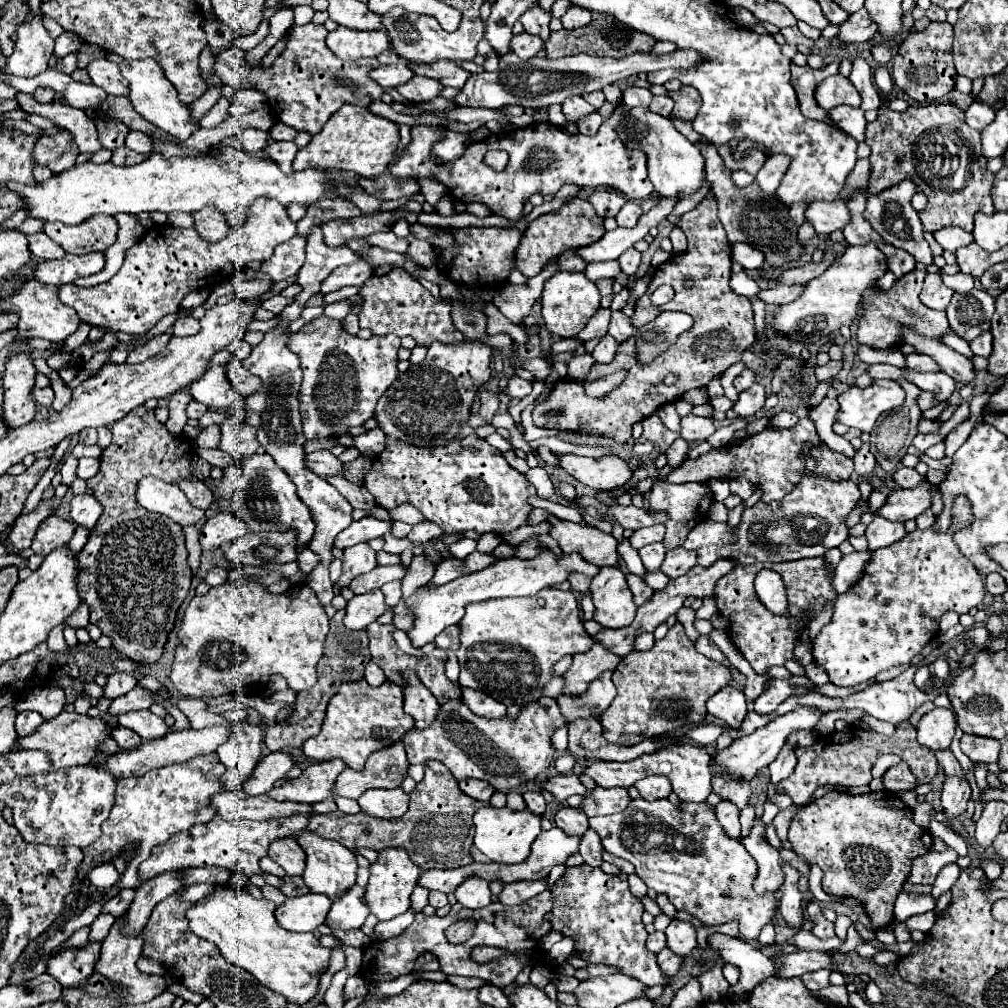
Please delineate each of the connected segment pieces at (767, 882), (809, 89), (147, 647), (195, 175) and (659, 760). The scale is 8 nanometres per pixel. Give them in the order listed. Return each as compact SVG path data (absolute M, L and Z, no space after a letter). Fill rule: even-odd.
M754 820L750 836L740 838L742 846L750 852L750 856L758 864L758 876L754 880L754 890L758 892L758 896L762 896L762 892L776 892L782 886L782 868L778 864L780 854L776 848L762 840L762 832L764 832L762 820Z
M832 62L828 64L824 70L812 70L808 66L796 66L792 64L792 86L794 86L794 92L796 92L796 98L798 98L798 106L800 106L800 112L806 116L806 118L814 118L814 120L826 120L826 114L824 110L816 104L814 100L814 90L818 86L818 82L822 82L822 78L830 76L830 74L838 74L838 62Z
M134 408L130 416L116 420L110 426L112 444L102 452L100 472L88 480L88 488L96 496L96 500L104 506L104 512L88 536L86 546L76 556L78 560L78 594L80 600L90 606L90 622L96 624L104 636L112 640L112 648L116 648L122 656L140 662L154 664L162 658L164 646L168 642L168 634L174 628L176 614L184 598L188 596L192 584L192 570L186 562L188 552L184 546L184 534L172 528L172 520L160 522L160 518L150 518L150 512L136 502L136 484L144 476L156 476L164 482L176 482L180 478L192 478L190 460L194 458L194 450L186 436L172 436L164 424L154 418L154 410Z
M220 148L214 156L198 158L166 158L158 152L152 152L148 160L136 166L114 166L82 162L74 164L70 170L54 174L46 182L24 186L10 182L8 188L16 192L22 202L26 216L38 218L44 222L62 222L62 224L82 224L90 216L108 214L116 216L118 212L140 214L140 212L196 212L206 204L212 204L218 212L248 212L248 204L260 196L268 196L288 206L292 202L310 206L316 200L328 196L336 198L338 192L328 184L324 170L302 170L286 176L274 160L260 160L250 154L238 152L234 148ZM226 162L226 168L222 166Z
M676 744L672 748L658 750L654 754L644 754L632 762L594 762L584 772L588 776L592 776L596 780L596 784L602 788L630 788L646 776L664 774L670 780L672 790L678 794L680 800L704 802L712 792L708 762L710 762L710 754L706 752L706 748L692 746L692 744Z

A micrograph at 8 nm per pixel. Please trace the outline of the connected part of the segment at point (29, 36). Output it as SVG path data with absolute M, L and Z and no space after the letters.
M36 18L30 24L20 24L16 28L18 40L12 56L6 60L2 72L18 76L36 76L48 68L48 60L54 52L54 40L48 30L42 26L42 18Z

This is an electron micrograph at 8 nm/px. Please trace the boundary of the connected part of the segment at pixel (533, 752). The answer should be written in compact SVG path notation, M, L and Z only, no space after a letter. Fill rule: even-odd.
M538 698L534 704L520 708L516 718L504 716L500 720L476 716L462 700L448 700L446 704L440 704L438 718L434 724L430 724L430 728L410 730L402 738L402 744L410 764L438 760L452 772L456 780L476 778L488 782L500 792L510 792L538 778L550 768L556 754L552 746L552 734L564 724L566 720L562 720L562 712L554 698ZM458 736L474 736L474 742L464 748L458 744Z

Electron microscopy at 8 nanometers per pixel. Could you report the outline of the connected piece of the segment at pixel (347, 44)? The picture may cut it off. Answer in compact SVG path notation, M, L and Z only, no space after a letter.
M338 26L326 38L328 48L342 60L374 58L390 48L386 32L378 30L352 30Z

